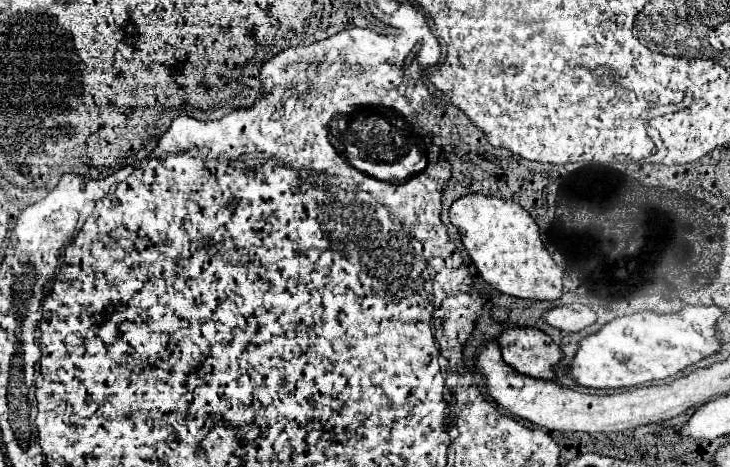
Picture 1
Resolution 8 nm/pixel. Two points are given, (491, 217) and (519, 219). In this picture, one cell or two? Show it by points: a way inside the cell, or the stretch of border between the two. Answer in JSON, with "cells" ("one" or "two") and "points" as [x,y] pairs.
{"cells":"one","points":[[505,218]]}

